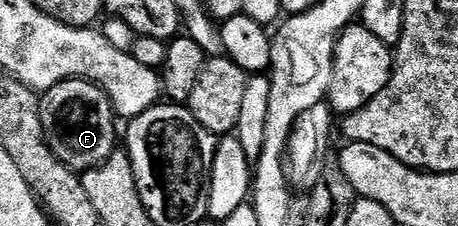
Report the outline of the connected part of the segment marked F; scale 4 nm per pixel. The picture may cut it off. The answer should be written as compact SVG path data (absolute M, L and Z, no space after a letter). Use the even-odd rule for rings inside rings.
M71 78L43 91L40 115L48 147L58 160L62 160L62 164L74 171L83 172L102 164L118 148L118 115L112 109L108 93L95 82L87 82L84 78Z

